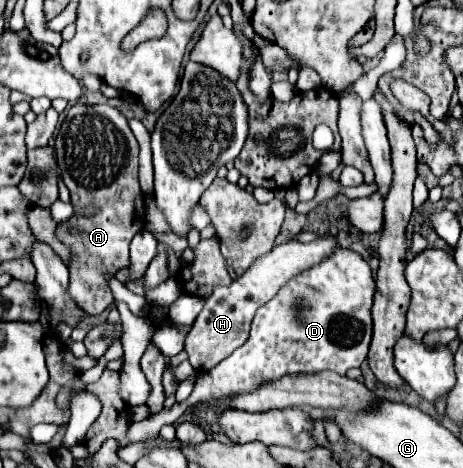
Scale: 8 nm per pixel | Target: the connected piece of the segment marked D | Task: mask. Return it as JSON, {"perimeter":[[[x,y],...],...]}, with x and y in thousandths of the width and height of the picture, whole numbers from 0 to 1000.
{"perimeter":[[[726,526],[721,538],[708,543],[691,564],[618,603],[605,624],[553,667],[536,731],[510,744],[488,769],[458,786],[458,795],[436,795],[432,821],[419,821],[419,833],[402,859],[376,863],[367,876],[337,885],[337,915],[376,906],[397,876],[432,855],[449,855],[449,846],[531,838],[613,799],[691,791],[747,799],[752,786],[778,782],[799,739],[799,658],[808,620],[812,607],[799,564],[773,538]]]}

